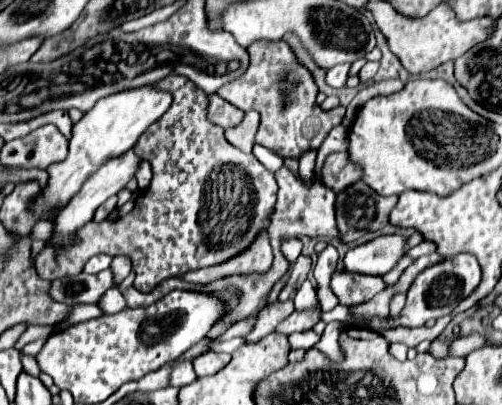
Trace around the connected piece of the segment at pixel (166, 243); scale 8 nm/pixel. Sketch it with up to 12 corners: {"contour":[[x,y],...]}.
{"contour":[[186,76],[136,142],[130,214],[36,256],[44,280],[130,254],[134,286],[224,262],[268,226],[276,180],[206,120]]}

